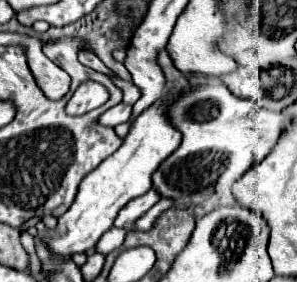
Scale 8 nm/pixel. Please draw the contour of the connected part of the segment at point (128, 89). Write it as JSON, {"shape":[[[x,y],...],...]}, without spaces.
{"shape":[[[116,79],[116,85],[122,87],[123,103],[127,105],[134,105],[136,99],[140,97],[140,91],[134,83],[128,83],[128,81],[122,81],[122,79]]]}

